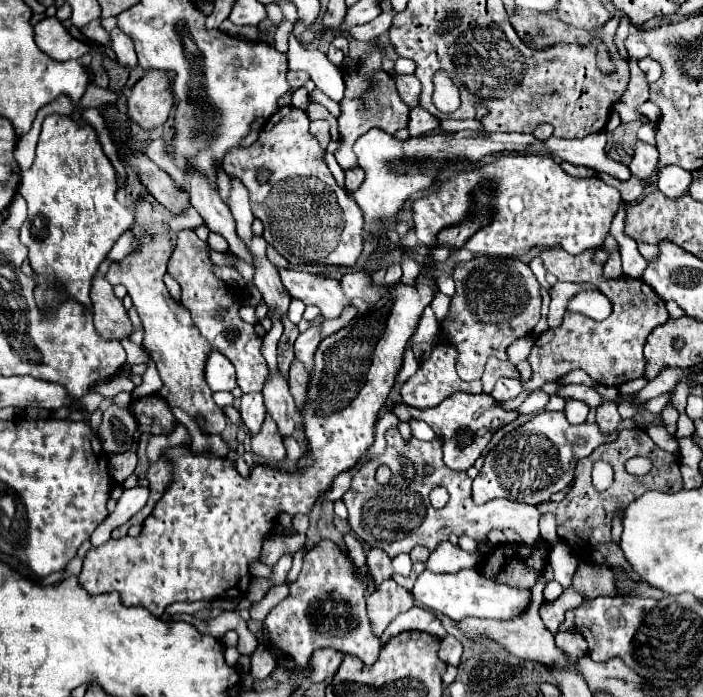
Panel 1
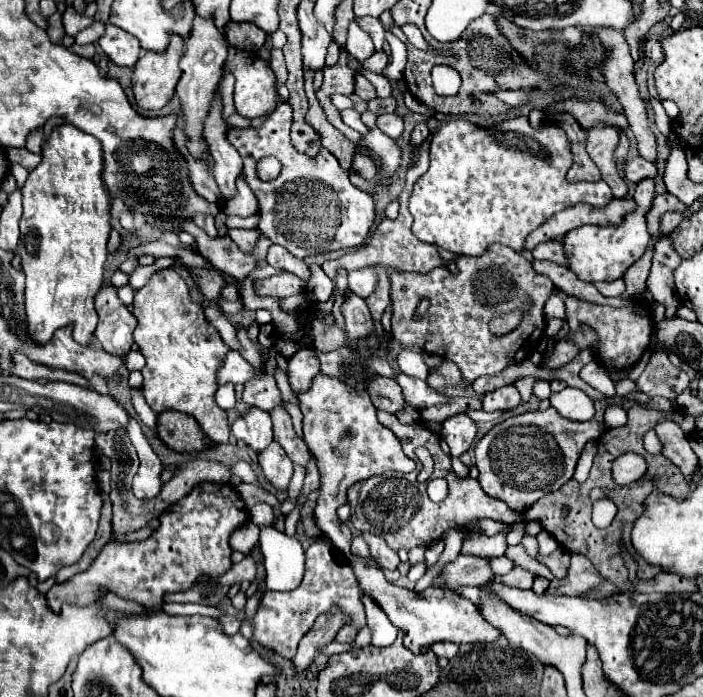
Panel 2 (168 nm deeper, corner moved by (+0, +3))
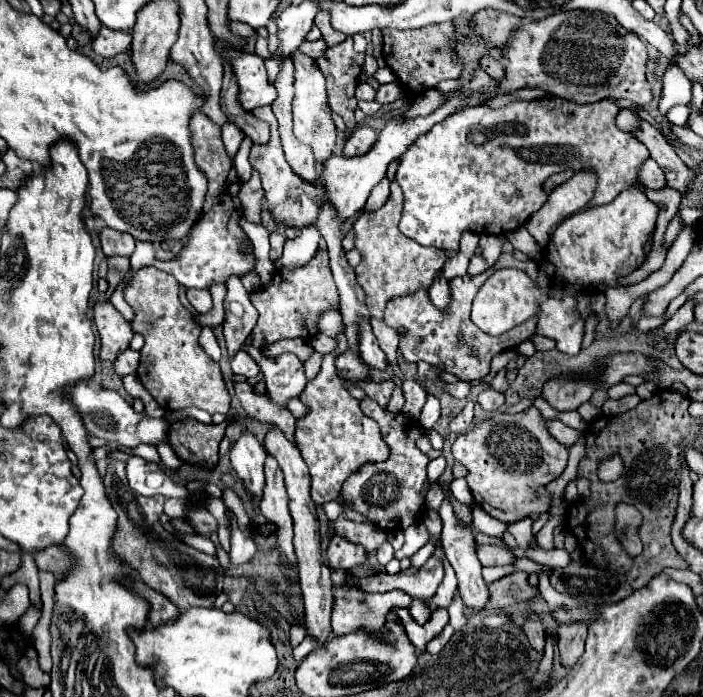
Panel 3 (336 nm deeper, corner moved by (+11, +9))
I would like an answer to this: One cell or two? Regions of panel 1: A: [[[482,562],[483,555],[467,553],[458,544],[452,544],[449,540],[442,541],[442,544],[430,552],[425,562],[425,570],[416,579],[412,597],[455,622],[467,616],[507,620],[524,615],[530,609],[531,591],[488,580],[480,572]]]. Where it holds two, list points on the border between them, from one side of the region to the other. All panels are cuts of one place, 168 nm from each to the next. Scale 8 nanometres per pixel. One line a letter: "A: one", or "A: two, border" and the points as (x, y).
A: two, border (425, 570), (433, 572), (454, 572), (463, 568), (479, 570)

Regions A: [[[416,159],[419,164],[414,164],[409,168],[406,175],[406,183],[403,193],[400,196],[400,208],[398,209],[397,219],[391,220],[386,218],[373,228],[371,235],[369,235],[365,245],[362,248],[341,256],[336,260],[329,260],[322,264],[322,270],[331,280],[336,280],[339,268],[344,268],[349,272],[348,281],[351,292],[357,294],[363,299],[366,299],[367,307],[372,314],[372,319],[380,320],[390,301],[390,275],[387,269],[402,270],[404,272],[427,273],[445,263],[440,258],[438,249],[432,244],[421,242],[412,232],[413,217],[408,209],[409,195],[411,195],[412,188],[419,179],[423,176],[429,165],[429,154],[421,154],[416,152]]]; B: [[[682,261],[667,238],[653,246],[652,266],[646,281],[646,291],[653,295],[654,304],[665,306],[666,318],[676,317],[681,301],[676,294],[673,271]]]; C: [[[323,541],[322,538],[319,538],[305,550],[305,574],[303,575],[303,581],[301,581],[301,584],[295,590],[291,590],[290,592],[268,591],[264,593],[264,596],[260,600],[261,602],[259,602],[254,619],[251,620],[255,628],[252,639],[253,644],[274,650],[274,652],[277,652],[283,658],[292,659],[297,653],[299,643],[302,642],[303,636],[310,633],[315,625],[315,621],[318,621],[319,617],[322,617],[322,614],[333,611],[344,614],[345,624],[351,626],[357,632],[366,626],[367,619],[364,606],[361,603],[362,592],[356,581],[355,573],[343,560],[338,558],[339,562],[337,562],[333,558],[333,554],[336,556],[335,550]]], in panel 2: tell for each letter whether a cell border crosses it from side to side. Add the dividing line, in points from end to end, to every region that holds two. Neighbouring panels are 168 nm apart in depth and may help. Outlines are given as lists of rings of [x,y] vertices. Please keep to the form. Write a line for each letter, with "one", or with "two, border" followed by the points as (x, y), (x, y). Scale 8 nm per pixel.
A: two, border (349, 273), (353, 269), (372, 264), (376, 267), (378, 281), (374, 290), (365, 298)
B: one
C: one

